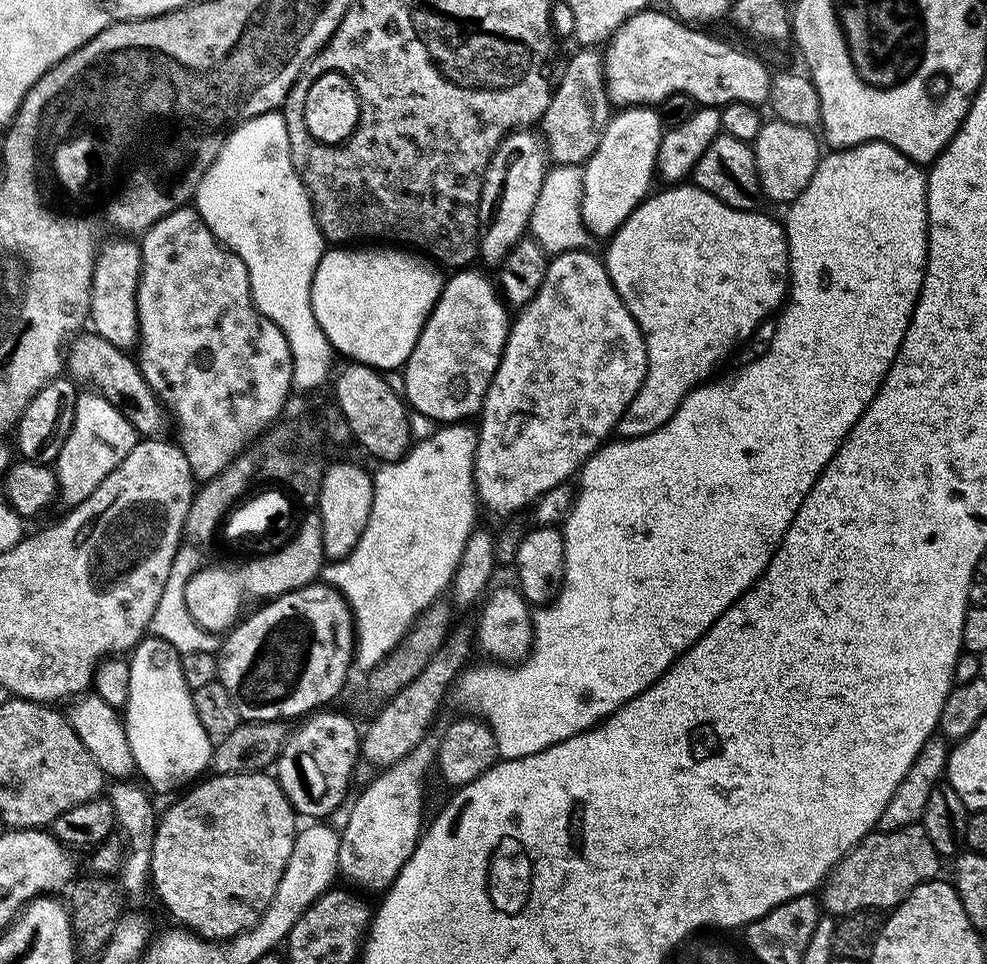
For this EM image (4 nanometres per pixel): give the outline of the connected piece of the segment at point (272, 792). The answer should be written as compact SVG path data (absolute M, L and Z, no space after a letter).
M243 771L228 775L213 775L211 777L212 780L208 779L201 779L195 786L189 787L185 791L189 792L177 804L170 805L165 812L163 809L162 815L157 819L152 840L150 884L154 892L156 888L161 902L164 903L165 910L176 919L173 921L177 925L187 928L189 932L195 932L196 935L201 936L204 940L219 942L221 940L231 940L239 932L245 932L247 928L254 927L262 918L266 906L270 906L270 902L278 890L278 882L282 882L282 874L286 870L286 862L290 862L290 850L294 850L294 842L298 831L298 817L292 808L292 804L286 798L282 786L276 781L275 775L269 774L267 771Z

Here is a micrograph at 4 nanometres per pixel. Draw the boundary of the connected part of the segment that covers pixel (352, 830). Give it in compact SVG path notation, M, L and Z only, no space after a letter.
M437 735L426 736L406 757L381 769L355 800L341 829L338 850L339 875L354 883L355 889L385 891L416 849L424 826L424 784L435 763L438 743Z

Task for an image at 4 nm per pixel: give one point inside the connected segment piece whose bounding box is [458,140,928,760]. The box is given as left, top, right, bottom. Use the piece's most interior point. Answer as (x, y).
(667, 530)

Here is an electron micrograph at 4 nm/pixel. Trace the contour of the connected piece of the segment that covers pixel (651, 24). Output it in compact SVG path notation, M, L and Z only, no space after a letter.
M645 10L634 13L606 44L604 57L604 83L608 85L608 103L617 109L637 106L658 106L670 94L685 92L700 106L723 106L733 102L746 102L763 105L770 94L773 73L756 56L719 40L716 36L707 36L707 31L689 26L685 21L664 12Z

